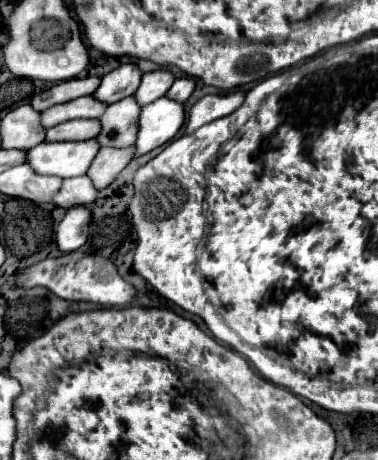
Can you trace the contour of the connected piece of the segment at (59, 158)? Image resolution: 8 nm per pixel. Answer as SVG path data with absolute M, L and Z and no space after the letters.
M97 140L85 142L43 142L29 150L27 164L37 174L73 178L83 176L97 156Z

